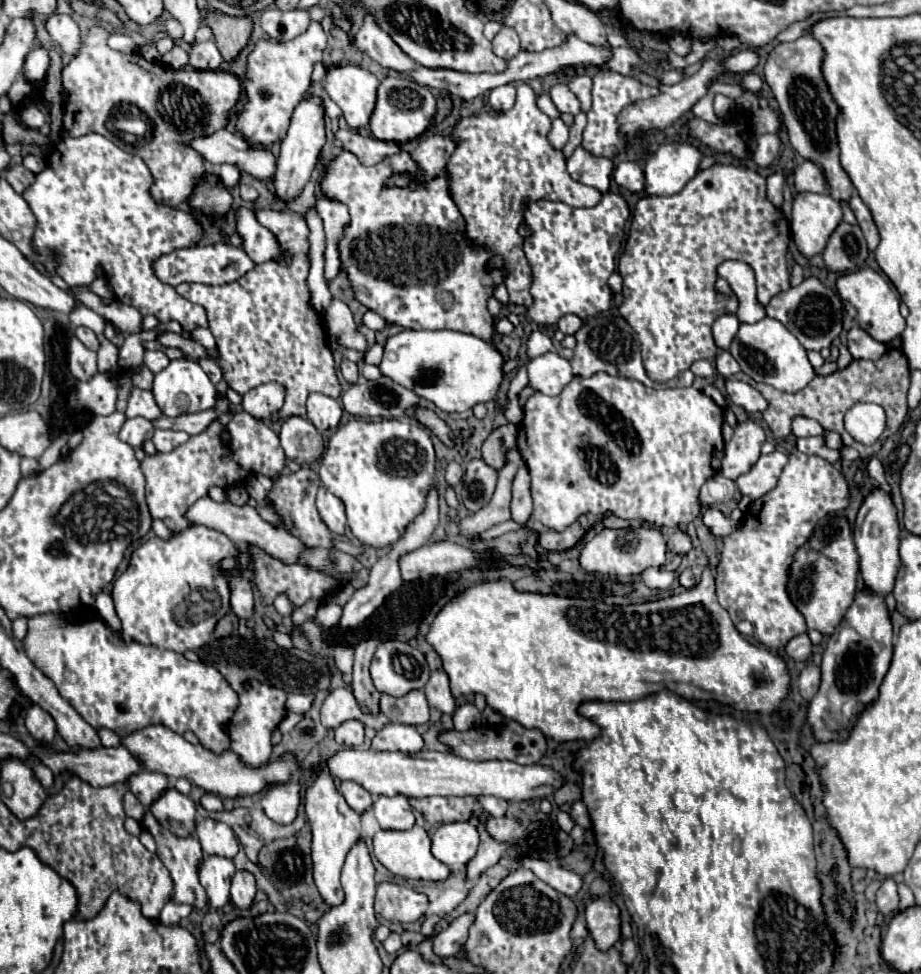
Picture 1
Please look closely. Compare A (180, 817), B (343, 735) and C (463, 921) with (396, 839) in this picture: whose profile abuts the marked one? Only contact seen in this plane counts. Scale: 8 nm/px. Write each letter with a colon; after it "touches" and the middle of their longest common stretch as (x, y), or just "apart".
A: apart
B: apart
C: apart

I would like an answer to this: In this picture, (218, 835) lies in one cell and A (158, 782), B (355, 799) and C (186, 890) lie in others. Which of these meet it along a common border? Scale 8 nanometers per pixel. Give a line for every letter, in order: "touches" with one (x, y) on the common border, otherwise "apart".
A: apart
B: apart
C: touches (199, 842)

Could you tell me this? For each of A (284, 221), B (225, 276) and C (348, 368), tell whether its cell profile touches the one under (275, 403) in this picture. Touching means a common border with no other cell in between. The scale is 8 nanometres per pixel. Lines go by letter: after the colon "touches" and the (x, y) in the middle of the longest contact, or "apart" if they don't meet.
A: touches (265, 383)
B: apart
C: apart

